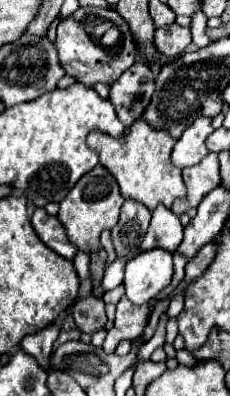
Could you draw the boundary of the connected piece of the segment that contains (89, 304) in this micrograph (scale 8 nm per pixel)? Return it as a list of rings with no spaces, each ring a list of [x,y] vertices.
[[[90,296],[90,298],[80,298],[74,308],[74,322],[80,332],[96,332],[102,326],[106,326],[106,312],[104,312],[104,300]]]

